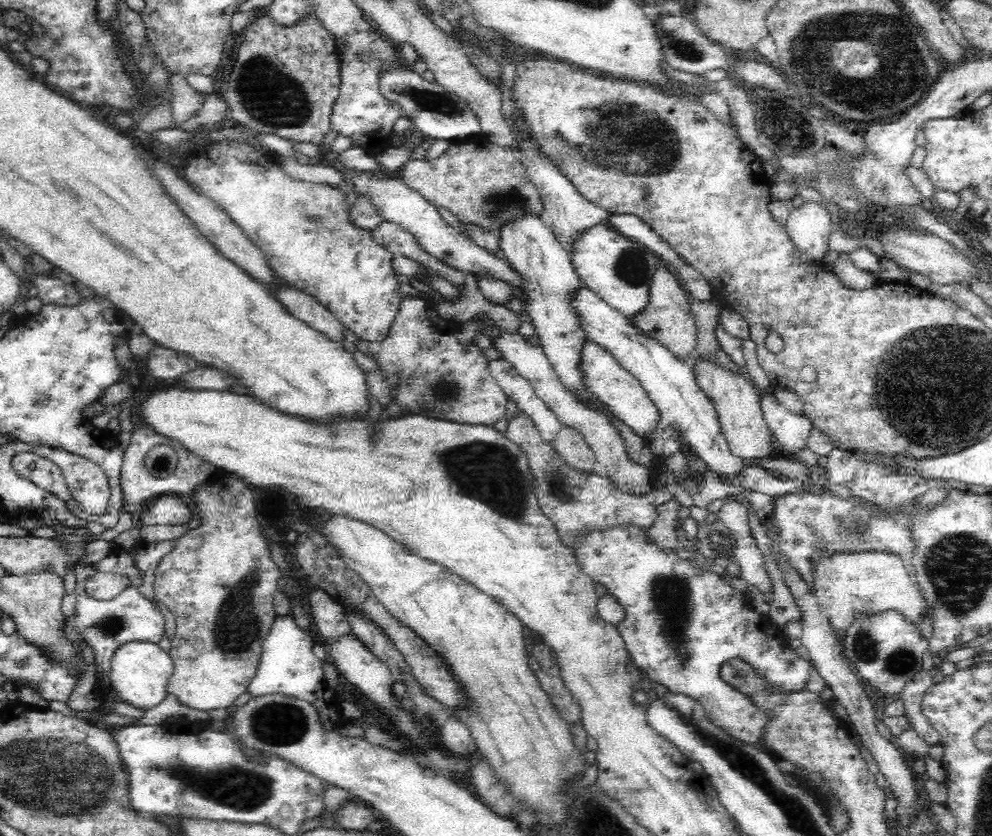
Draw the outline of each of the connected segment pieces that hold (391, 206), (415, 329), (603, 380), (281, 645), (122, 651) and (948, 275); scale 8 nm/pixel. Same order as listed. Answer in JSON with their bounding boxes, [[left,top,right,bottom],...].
[[337,170,518,287],[356,297,509,425],[582,342,661,438],[247,614,342,729],[111,642,173,711],[876,225,974,284]]

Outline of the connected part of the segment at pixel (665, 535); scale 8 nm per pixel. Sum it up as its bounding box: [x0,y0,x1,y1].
[649,498,680,548]

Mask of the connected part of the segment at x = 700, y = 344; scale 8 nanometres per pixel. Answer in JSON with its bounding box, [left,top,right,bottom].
[682,300,747,378]

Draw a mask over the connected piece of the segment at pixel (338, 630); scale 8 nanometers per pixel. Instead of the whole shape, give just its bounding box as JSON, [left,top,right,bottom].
[306,590,351,640]

